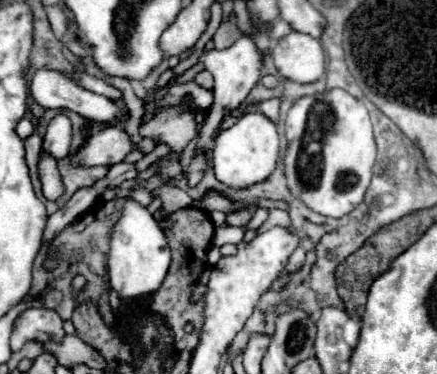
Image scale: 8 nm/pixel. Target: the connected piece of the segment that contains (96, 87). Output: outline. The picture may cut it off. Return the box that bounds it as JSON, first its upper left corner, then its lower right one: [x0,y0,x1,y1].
[74,73,122,101]

